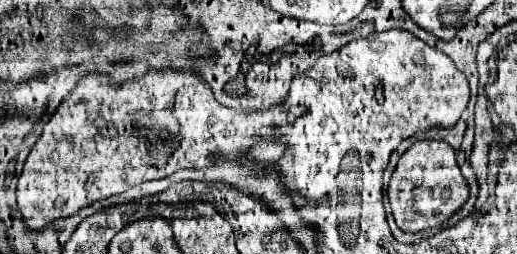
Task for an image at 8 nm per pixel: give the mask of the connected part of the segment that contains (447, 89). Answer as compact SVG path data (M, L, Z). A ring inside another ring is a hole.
M391 29L385 33L375 33L367 39L351 41L341 47L341 51L333 53L333 57L321 57L319 65L333 61L335 55L341 59L339 63L351 65L353 73L357 73L355 77L373 79L375 95L379 95L380 89L383 90L383 102L377 103L377 121L371 121L371 145L347 145L347 151L355 153L361 149L379 149L381 153L371 160L371 175L383 175L390 154L403 139L411 139L415 133L427 129L451 129L467 107L467 77L455 67L451 57L419 41L409 31ZM383 59L387 59L387 63L383 63Z

